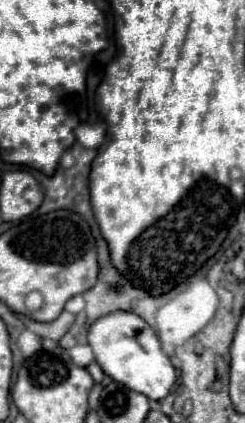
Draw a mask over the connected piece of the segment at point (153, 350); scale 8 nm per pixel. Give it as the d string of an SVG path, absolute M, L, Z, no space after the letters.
M117 310L97 318L87 330L87 342L93 348L97 364L107 376L129 390L145 394L149 400L163 400L177 380L177 372L167 352L161 348L155 330L135 312Z

